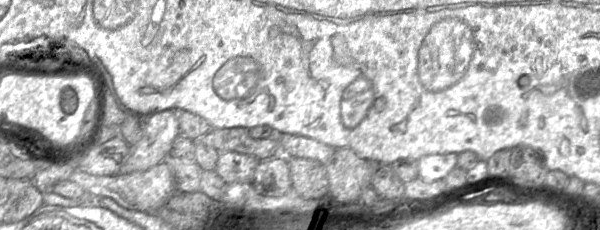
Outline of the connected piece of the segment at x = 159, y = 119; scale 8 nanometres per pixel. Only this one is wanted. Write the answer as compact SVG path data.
M164 110L150 115L143 121L142 137L131 145L120 174L145 171L165 161L178 135L180 128L175 110Z

